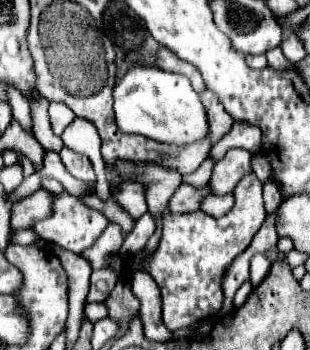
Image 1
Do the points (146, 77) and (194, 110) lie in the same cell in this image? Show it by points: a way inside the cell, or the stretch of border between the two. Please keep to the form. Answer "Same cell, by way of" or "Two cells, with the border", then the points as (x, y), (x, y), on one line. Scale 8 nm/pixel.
Same cell, by way of (165, 90)

